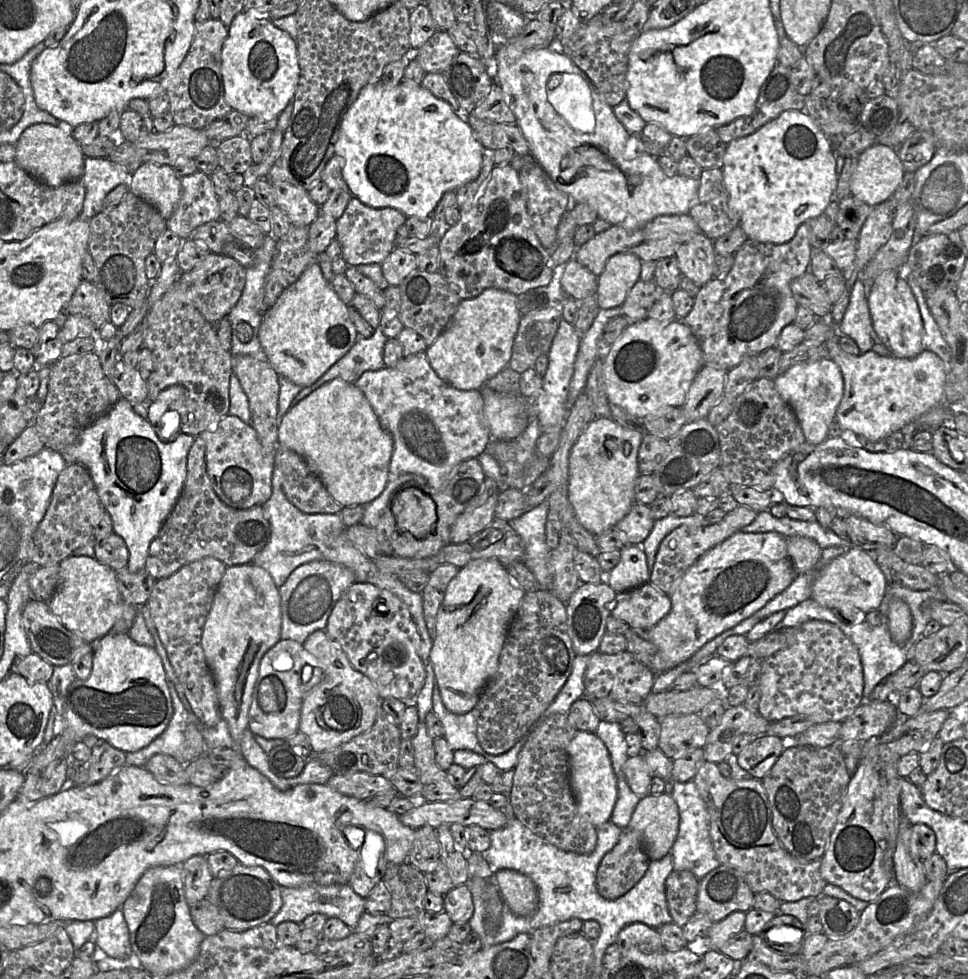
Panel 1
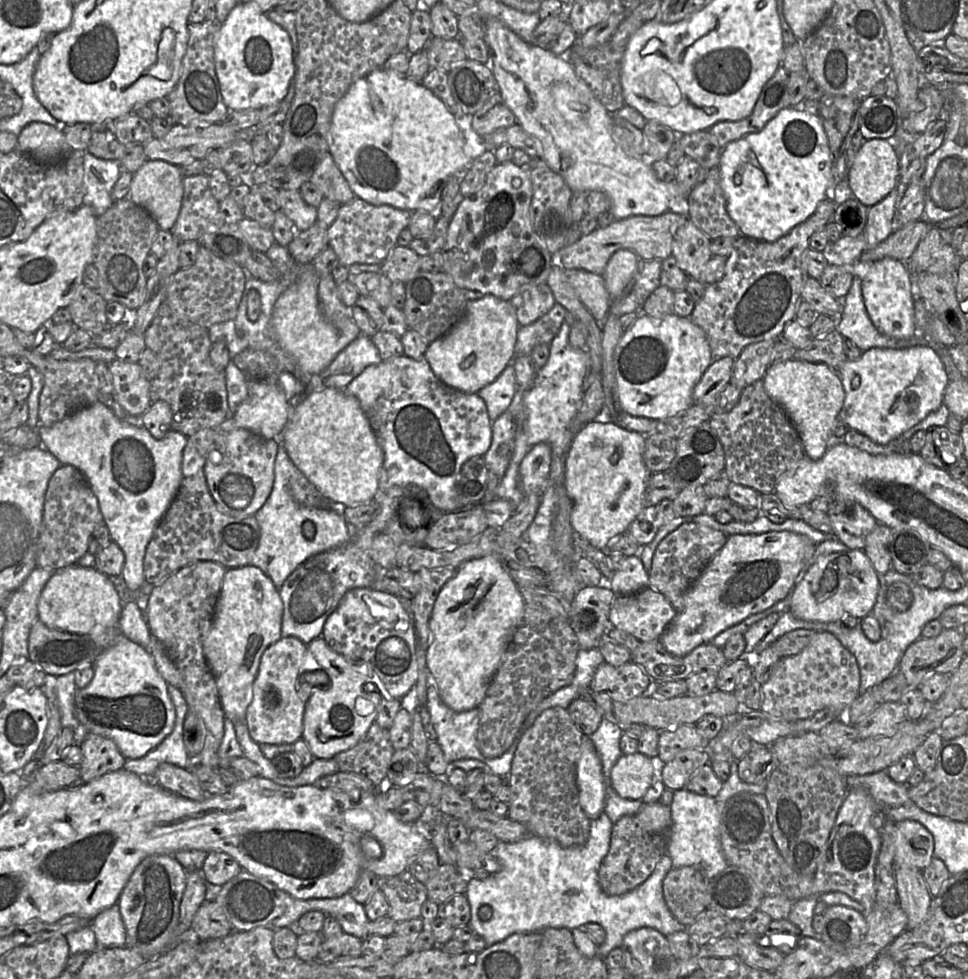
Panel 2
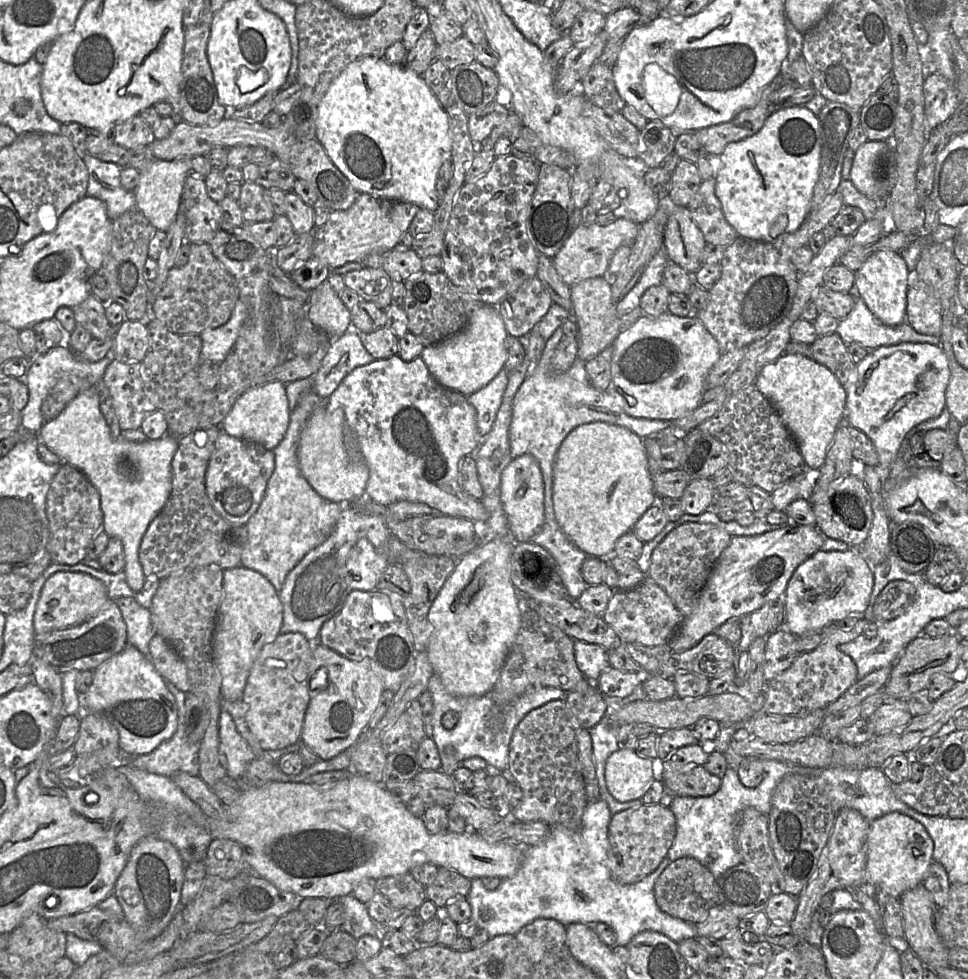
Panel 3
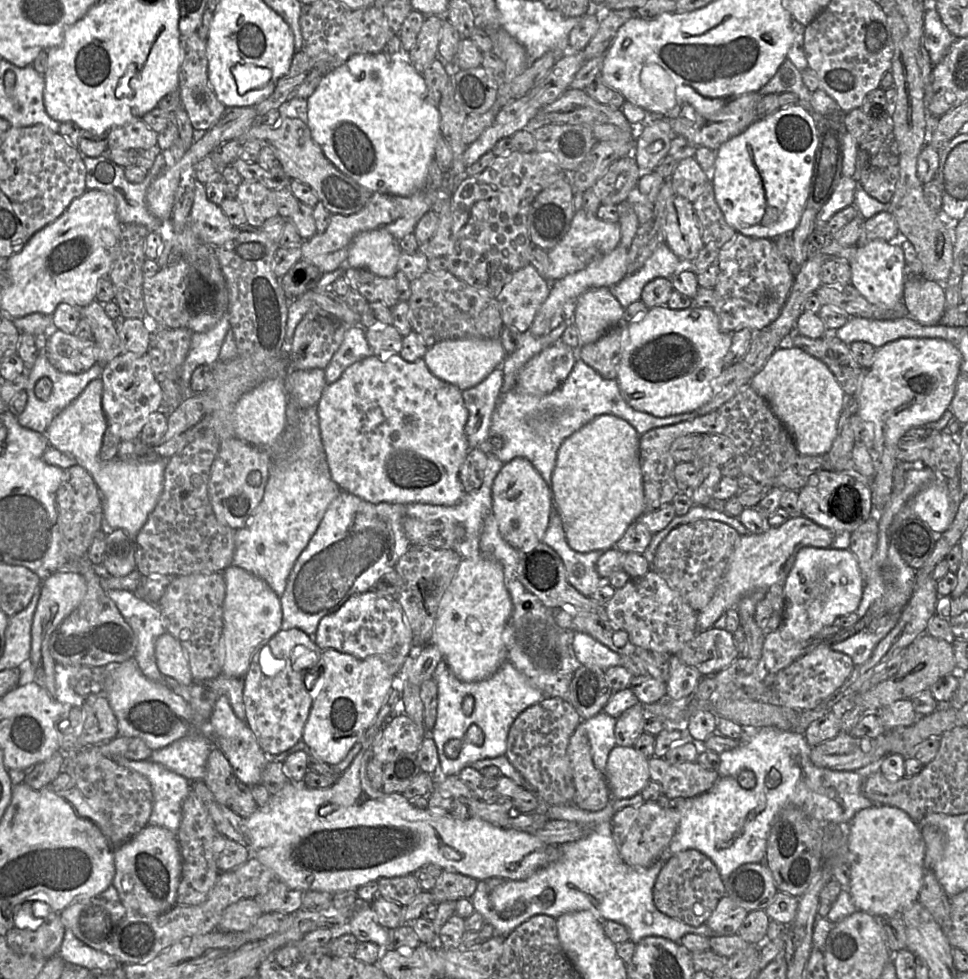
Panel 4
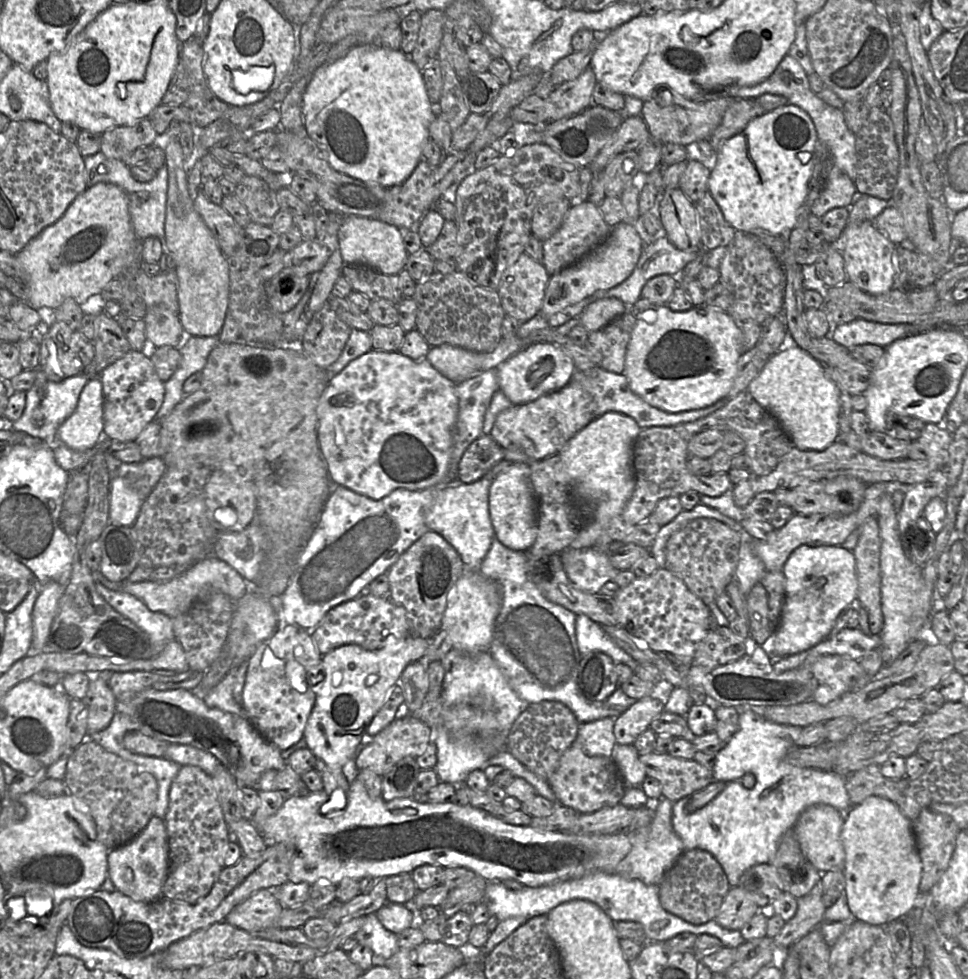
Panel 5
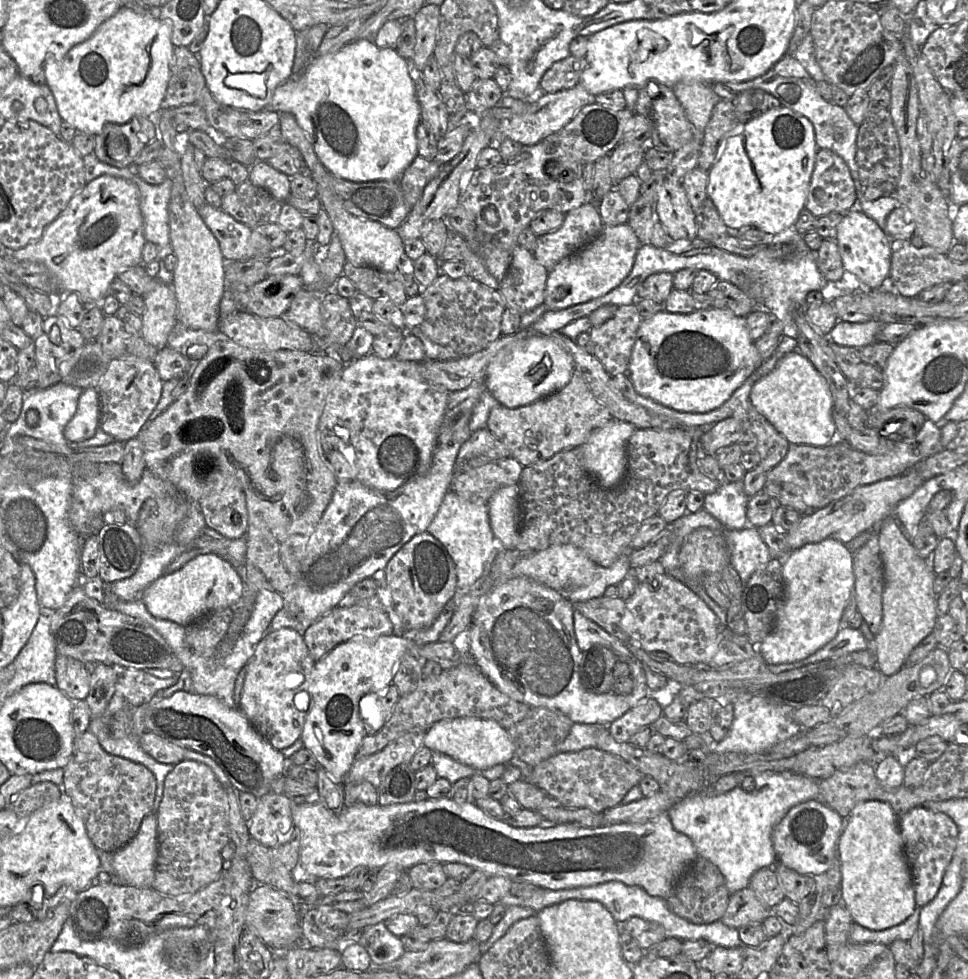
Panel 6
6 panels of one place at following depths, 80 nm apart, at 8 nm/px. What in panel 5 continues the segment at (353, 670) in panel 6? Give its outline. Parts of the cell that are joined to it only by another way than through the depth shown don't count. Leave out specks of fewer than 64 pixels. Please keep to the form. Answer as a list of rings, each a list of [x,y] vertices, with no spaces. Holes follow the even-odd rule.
[[[408,634],[395,644],[378,650],[366,650],[356,644],[347,644],[322,656],[325,677],[317,688],[315,703],[303,733],[306,747],[316,758],[337,768],[343,768],[353,759],[368,725],[393,686],[399,683],[402,671],[410,663],[422,659],[429,642],[430,639]]]

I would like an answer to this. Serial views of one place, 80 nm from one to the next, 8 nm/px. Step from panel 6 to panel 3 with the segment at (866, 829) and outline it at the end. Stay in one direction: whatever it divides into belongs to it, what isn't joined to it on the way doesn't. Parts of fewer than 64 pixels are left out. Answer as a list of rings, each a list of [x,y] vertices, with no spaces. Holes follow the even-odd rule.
[[[891,812],[869,823],[866,841],[866,883],[901,897],[919,884],[933,861],[933,841],[926,829],[912,817]]]

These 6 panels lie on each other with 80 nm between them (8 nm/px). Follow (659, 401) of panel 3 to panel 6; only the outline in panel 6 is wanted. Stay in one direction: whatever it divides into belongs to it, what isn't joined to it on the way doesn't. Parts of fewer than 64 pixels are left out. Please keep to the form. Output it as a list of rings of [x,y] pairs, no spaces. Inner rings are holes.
[[[715,308],[673,314],[666,310],[643,319],[637,331],[627,375],[636,391],[680,412],[706,413],[722,406],[753,374],[762,358],[751,340],[745,317]]]

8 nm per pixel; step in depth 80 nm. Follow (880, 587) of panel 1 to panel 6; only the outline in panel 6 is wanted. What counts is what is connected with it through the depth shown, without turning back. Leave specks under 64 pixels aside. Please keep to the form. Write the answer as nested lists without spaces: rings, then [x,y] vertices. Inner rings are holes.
[[[835,539],[805,544],[782,560],[783,597],[772,632],[757,646],[769,665],[803,660],[829,643],[841,628],[841,616],[855,587],[854,553]]]

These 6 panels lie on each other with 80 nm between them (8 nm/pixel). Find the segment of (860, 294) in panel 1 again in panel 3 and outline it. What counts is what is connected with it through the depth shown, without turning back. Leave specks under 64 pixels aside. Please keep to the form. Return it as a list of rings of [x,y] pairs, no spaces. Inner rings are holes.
[[[854,291],[855,304],[848,316],[841,319],[836,333],[846,343],[857,342],[868,350],[904,342],[926,342],[940,345],[940,338],[918,333],[907,321],[891,326],[882,323]]]

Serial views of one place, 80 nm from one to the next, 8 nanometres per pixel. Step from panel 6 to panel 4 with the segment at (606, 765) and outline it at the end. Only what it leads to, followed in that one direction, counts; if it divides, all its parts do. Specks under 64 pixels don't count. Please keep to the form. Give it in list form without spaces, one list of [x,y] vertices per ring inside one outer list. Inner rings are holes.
[[[582,720],[570,738],[567,755],[575,786],[572,804],[589,811],[603,809],[612,800],[612,795],[605,774],[594,765]]]

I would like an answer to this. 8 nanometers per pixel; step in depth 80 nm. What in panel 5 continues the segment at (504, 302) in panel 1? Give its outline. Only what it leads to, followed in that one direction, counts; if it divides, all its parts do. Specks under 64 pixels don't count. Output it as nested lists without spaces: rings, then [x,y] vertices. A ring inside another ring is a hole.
[[[450,344],[431,346],[426,359],[443,376],[461,383],[481,374],[481,364],[486,352],[474,352]]]

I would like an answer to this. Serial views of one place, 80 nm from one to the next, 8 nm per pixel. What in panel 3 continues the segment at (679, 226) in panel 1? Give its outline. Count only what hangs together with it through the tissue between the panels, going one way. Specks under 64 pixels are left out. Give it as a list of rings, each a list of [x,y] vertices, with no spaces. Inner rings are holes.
[[[625,217],[601,226],[597,222],[591,225],[575,227],[558,253],[551,259],[561,279],[572,286],[582,280],[603,276],[616,252],[623,245],[632,246],[638,235],[640,224]]]

